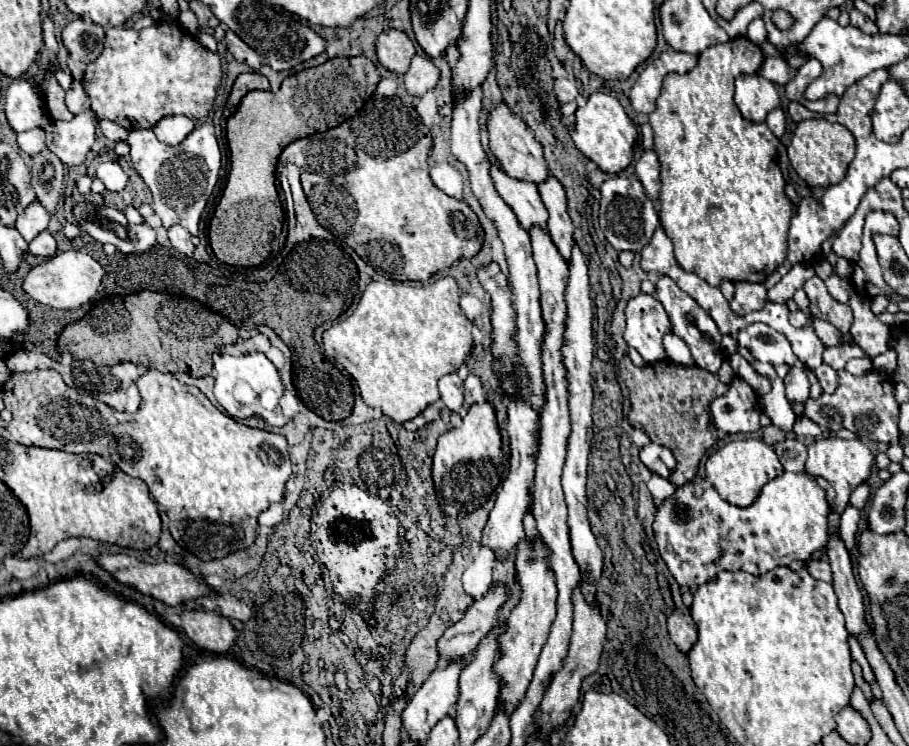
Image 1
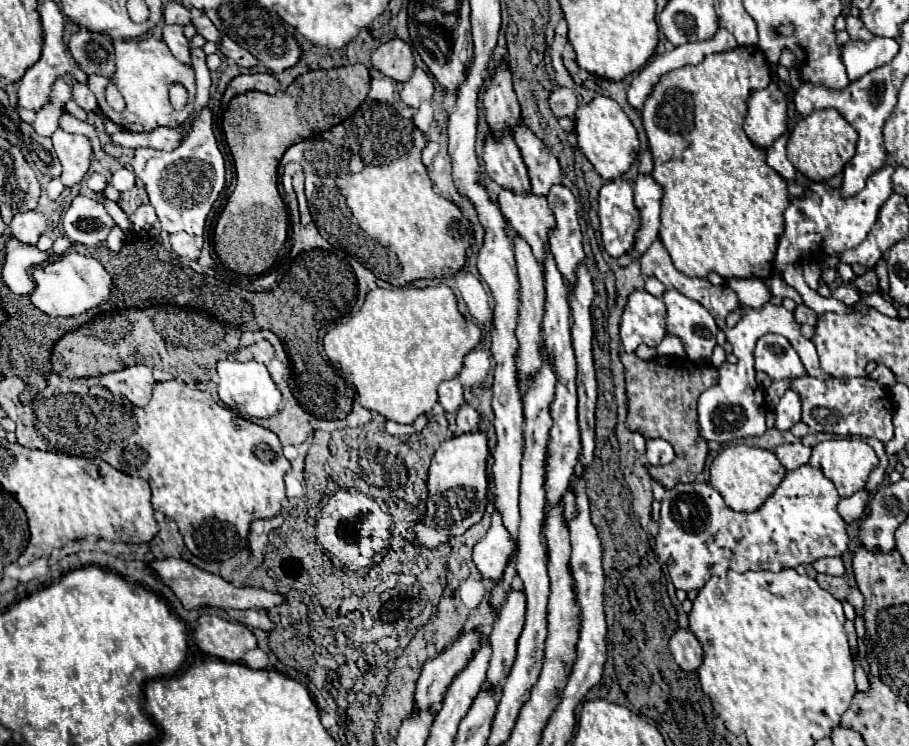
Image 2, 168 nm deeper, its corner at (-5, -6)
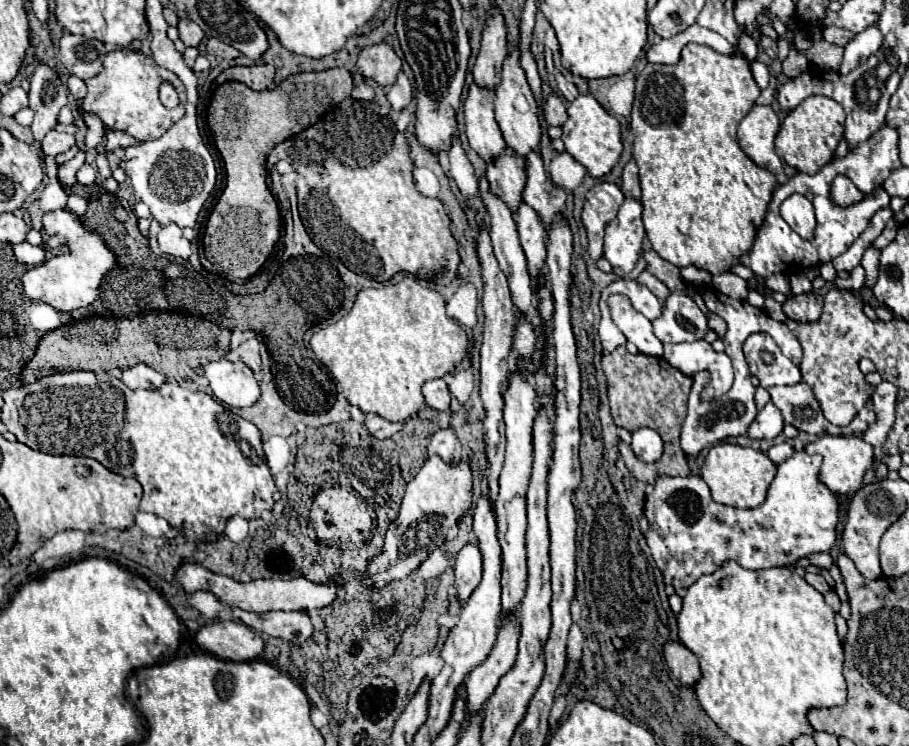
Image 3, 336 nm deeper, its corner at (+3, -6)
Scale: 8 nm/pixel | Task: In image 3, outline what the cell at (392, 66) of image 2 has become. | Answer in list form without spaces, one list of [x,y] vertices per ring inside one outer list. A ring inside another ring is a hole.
[[[373,44],[359,52],[357,68],[365,78],[373,78],[381,86],[391,86],[401,72],[401,58],[389,44]]]

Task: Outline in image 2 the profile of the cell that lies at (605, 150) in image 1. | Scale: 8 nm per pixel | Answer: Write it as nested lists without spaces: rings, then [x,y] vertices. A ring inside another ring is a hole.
[[[597,96],[589,104],[577,108],[575,134],[577,134],[577,144],[581,152],[593,164],[597,174],[605,180],[619,178],[623,172],[629,170],[629,166],[637,158],[637,152],[639,152],[637,130],[633,128],[625,112],[619,108],[619,104],[607,96]]]

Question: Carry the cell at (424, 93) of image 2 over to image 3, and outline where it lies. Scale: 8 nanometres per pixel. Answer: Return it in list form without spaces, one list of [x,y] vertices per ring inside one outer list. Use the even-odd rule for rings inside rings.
[[[399,72],[397,82],[387,88],[387,100],[391,102],[393,110],[403,110],[413,100],[413,86],[411,80],[405,76],[405,72]]]

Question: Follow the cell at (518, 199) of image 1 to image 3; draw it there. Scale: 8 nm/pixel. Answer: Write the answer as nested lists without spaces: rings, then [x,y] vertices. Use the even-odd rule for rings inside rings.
[[[471,84],[465,100],[465,128],[469,146],[487,164],[505,150],[505,140],[493,116],[493,92],[479,88],[477,84]]]

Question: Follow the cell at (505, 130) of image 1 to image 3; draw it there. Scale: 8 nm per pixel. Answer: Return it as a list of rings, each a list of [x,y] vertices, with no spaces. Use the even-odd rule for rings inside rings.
[[[491,8],[491,18],[487,20],[487,28],[483,30],[481,40],[481,52],[477,56],[473,76],[475,82],[481,82],[481,86],[489,86],[493,92],[493,86],[497,86],[497,78],[501,78],[501,62],[505,62],[507,54],[507,40],[505,40],[505,22],[497,8]]]

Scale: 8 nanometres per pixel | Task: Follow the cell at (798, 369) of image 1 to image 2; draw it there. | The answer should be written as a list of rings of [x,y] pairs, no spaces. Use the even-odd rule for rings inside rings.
[[[787,390],[775,408],[775,428],[789,430],[799,420],[801,420],[801,398],[797,398],[797,394]]]

